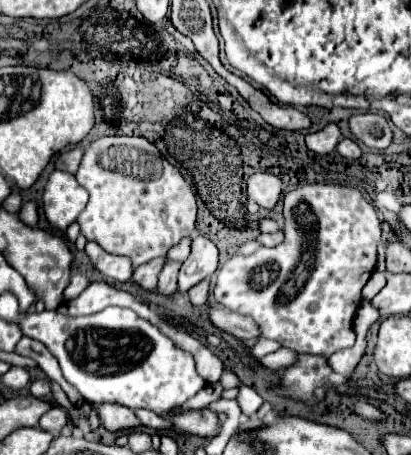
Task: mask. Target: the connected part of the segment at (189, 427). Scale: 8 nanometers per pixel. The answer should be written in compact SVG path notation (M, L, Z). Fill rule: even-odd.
M190 410L184 414L170 414L164 416L166 420L172 420L178 428L194 434L194 436L202 436L202 438L214 438L220 432L220 422L218 416L210 410Z

